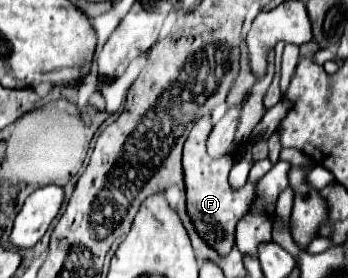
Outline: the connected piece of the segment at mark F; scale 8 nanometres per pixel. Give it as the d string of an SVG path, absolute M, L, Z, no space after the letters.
M209 116L201 118L195 128L191 130L185 148L183 148L183 170L185 170L185 186L187 186L187 210L189 216L193 218L199 234L211 244L215 246L221 254L227 254L235 242L235 226L239 222L239 218L247 212L247 204L251 202L253 194L255 194L255 184L247 182L241 190L233 192L229 188L227 176L233 164L233 152L229 152L227 156L223 156L221 160L211 160L205 148L209 130L211 130L213 122Z

